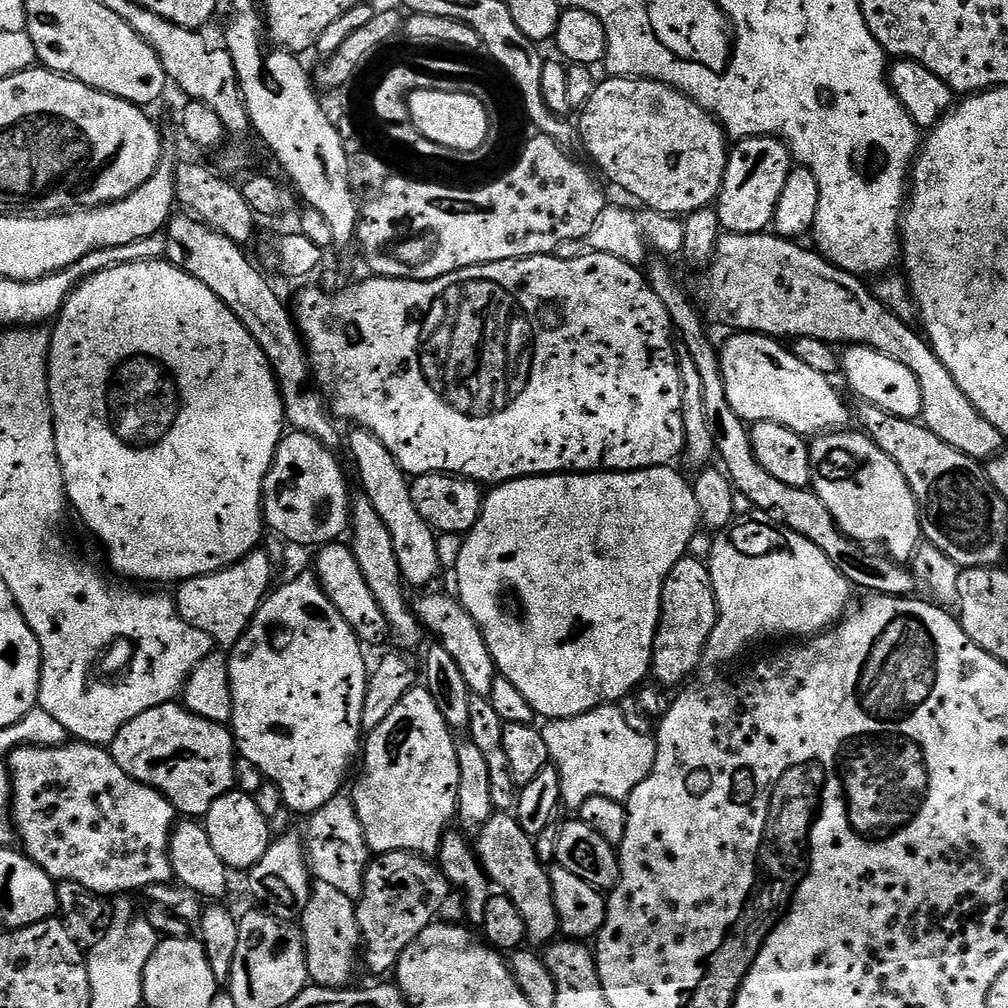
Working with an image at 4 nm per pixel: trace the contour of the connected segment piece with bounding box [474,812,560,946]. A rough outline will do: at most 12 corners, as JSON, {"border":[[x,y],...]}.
{"border":[[515,815],[475,833],[484,873],[518,906],[528,940],[560,932],[548,868]]}

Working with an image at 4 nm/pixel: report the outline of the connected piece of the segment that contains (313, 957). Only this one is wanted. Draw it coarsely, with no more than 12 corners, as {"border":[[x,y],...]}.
{"border":[[313,883],[300,915],[309,981],[353,983],[362,937],[353,897]]}

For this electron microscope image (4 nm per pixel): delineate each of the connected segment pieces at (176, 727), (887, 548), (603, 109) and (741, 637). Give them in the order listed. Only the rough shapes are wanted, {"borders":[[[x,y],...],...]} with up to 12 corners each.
{"borders":[[[180,702],[110,751],[184,818],[237,787],[231,731]],[[863,431],[811,441],[811,487],[836,525],[901,562],[920,508]],[[604,78],[584,152],[653,212],[715,205],[730,140],[657,80]],[[748,510],[706,563],[705,665],[839,624],[854,585],[802,534]]]}

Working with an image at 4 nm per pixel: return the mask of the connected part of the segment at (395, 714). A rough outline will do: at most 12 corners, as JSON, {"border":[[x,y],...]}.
{"border":[[424,686],[367,733],[350,799],[373,853],[439,853],[454,733]]}

